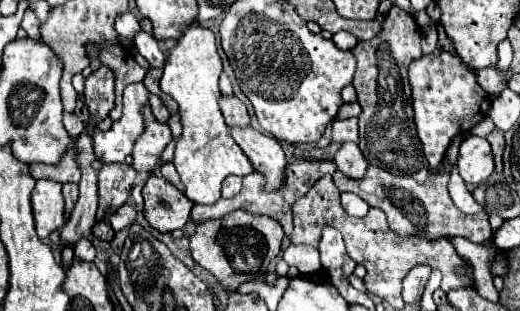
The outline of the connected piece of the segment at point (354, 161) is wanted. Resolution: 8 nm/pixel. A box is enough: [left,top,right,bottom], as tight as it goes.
[335,142,367,180]

